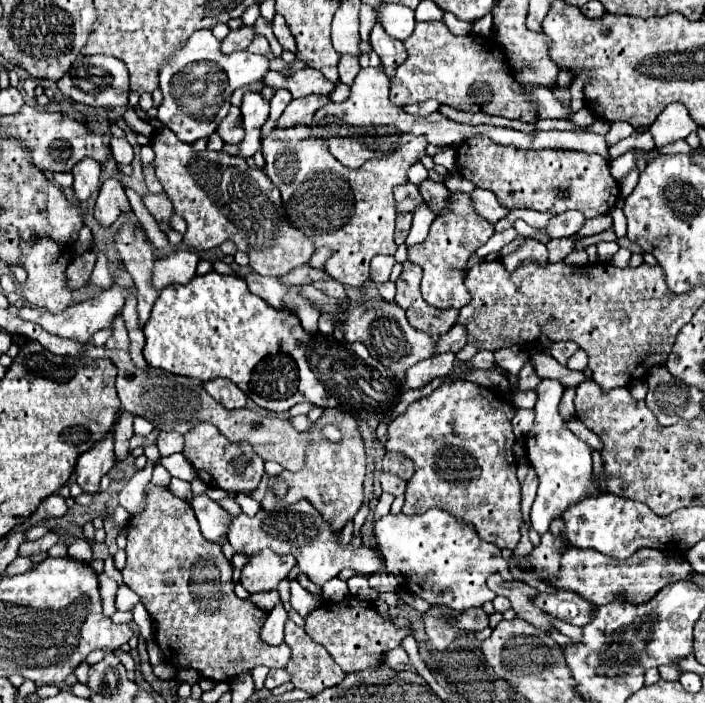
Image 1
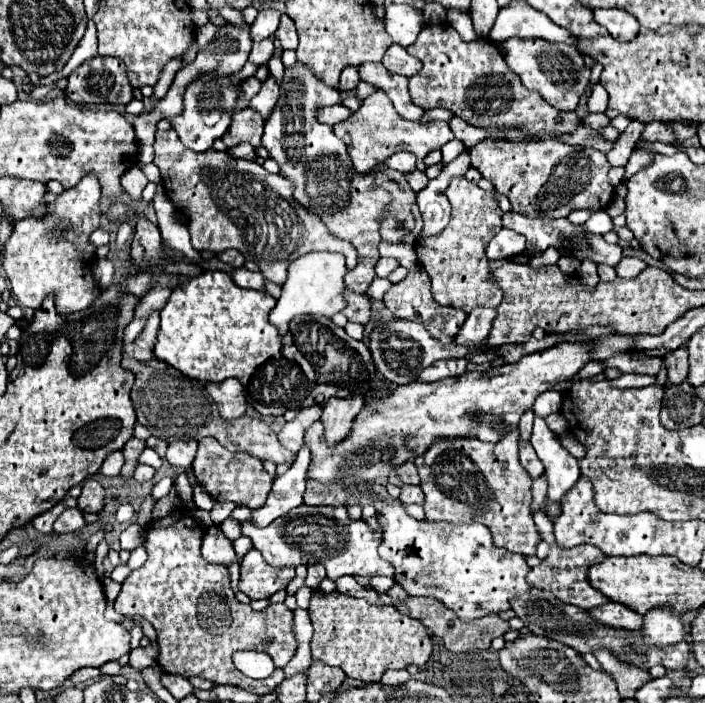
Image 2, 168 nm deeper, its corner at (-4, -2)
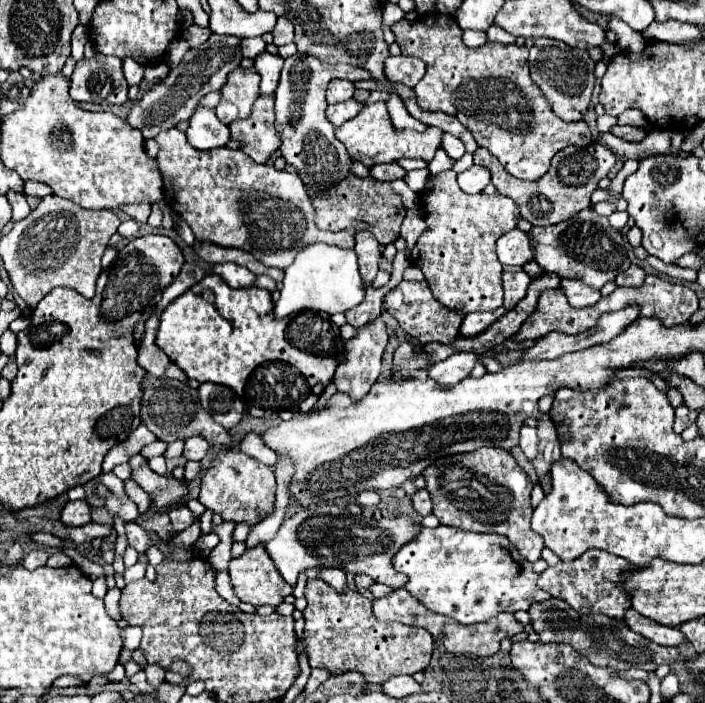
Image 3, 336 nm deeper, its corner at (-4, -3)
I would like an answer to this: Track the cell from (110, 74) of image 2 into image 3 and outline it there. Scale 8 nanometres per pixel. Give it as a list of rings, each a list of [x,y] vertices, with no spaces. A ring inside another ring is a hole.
[[[97,53],[91,59],[77,61],[77,67],[71,75],[71,97],[75,101],[91,101],[99,105],[123,105],[127,101],[127,81],[123,77],[123,65],[119,57],[109,57]]]

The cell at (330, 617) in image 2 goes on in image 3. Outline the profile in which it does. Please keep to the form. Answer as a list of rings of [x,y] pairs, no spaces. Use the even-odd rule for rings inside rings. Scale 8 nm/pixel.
[[[309,579],[305,587],[305,651],[311,667],[323,667],[331,673],[359,671],[369,683],[385,683],[395,675],[413,675],[425,671],[433,653],[433,637],[421,627],[401,623],[381,623],[375,619],[371,599],[363,593],[337,591],[321,579]]]

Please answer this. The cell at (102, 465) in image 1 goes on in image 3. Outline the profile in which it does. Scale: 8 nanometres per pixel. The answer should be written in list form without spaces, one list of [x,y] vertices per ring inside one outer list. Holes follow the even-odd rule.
[[[69,501],[61,511],[61,521],[67,527],[79,527],[91,523],[91,507],[87,501]]]

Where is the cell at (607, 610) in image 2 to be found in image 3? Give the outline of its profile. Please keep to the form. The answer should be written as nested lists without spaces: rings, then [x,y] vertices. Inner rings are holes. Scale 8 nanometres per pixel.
[[[629,609],[625,613],[625,623],[627,623],[629,629],[633,629],[639,635],[643,635],[645,639],[651,639],[657,645],[679,647],[681,643],[687,641],[685,635],[677,627],[665,627],[661,623],[655,623],[655,621],[639,615],[635,609]]]

